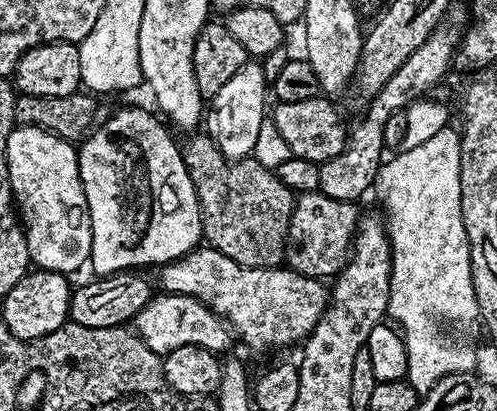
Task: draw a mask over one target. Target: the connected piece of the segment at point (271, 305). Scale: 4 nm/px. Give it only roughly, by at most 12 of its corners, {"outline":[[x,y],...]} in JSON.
{"outline":[[199,247],[158,270],[251,349],[298,346],[329,304],[320,278]]}

